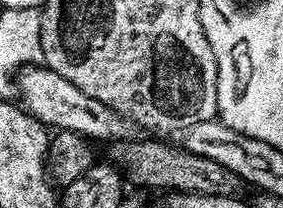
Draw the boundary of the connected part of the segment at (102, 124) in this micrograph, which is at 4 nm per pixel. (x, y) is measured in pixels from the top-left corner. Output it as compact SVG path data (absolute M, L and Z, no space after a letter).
M27 63L18 70L17 93L23 96L22 108L55 131L68 129L94 142L110 143L128 140L134 134L131 132L136 132L137 129L134 121L113 111L111 107L101 103L101 99L93 99L93 95L85 95L81 87L73 87L69 79L57 75L57 71L48 69L42 63Z

